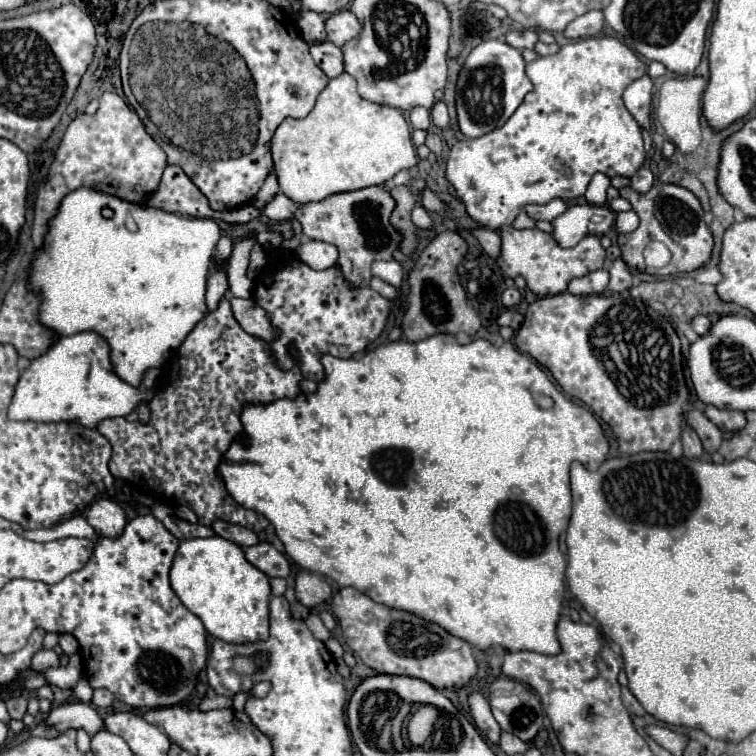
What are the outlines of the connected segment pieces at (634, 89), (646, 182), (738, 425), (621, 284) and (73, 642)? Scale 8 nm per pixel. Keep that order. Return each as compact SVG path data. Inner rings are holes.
M647 74L631 82L623 92L625 108L645 130L651 128L651 100L653 100L653 80Z
M639 168L633 176L631 176L631 186L637 190L637 192L647 192L651 186L653 186L653 174L649 168Z
M707 406L705 416L721 430L741 430L747 424L745 414L739 410L721 410L715 406Z
M617 258L611 264L609 274L611 274L611 280L609 280L609 290L611 292L623 292L623 290L631 288L631 272L621 258Z
M61 634L61 638L59 638L59 644L61 644L61 648L63 648L63 652L65 654L75 654L77 650L79 650L79 644L77 644L77 638L73 636L73 634Z

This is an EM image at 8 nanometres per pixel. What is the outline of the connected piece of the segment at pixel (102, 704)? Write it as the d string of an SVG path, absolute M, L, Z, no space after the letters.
M99 688L99 690L95 690L95 696L93 696L93 704L95 706L99 706L99 708L109 708L109 706L113 706L115 704L115 696L113 696L113 692L109 692L107 688Z

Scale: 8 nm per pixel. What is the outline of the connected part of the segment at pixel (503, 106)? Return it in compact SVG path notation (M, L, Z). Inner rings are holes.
M485 40L477 48L473 48L473 52L467 56L467 60L459 72L459 80L457 80L459 128L467 138L479 138L495 128L501 128L509 120L509 116L513 116L513 112L523 104L525 96L533 90L533 84L525 74L525 66L527 64L525 64L521 52L513 46L509 46L505 40Z

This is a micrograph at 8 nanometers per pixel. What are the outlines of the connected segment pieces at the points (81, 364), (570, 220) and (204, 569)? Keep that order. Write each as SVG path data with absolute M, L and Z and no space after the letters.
M79 332L73 336L63 336L43 356L31 360L29 368L25 368L21 372L21 378L15 386L15 394L13 394L13 400L9 406L9 418L11 420L35 420L35 422L61 422L61 420L65 420L65 422L79 422L87 428L97 428L97 424L103 418L125 416L131 410L135 410L135 406L139 402L151 400L155 376L157 376L157 370L149 370L145 374L141 386L133 388L113 372L113 366L109 360L109 344L105 342L103 336L99 336L97 332Z
M575 204L575 206L569 206L551 224L555 228L553 236L557 236L557 242L563 248L571 248L589 234L601 236L607 230L611 230L615 224L615 214L607 206Z
M221 536L181 540L171 568L171 588L215 638L245 644L269 636L269 578L249 564L243 548L231 540Z

